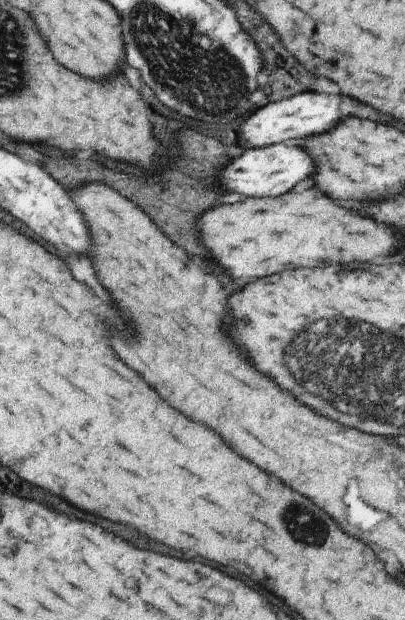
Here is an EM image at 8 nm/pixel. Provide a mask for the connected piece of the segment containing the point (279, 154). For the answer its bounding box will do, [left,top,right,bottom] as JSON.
[219,144,315,196]

